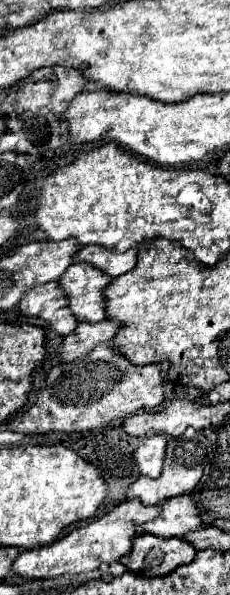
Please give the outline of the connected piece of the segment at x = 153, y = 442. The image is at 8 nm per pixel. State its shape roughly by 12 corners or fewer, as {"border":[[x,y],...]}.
{"border":[[148,435],[134,451],[142,475],[158,477],[164,435]]}

